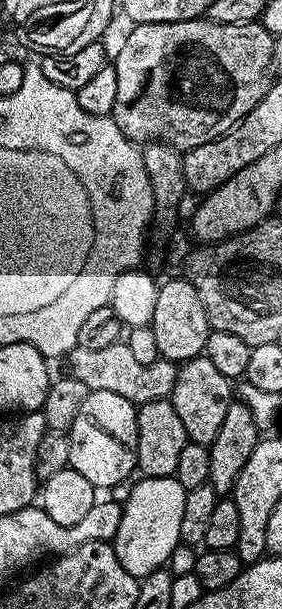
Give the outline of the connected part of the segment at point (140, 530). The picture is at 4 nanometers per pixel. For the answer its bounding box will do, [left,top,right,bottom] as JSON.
[111,476,187,580]

